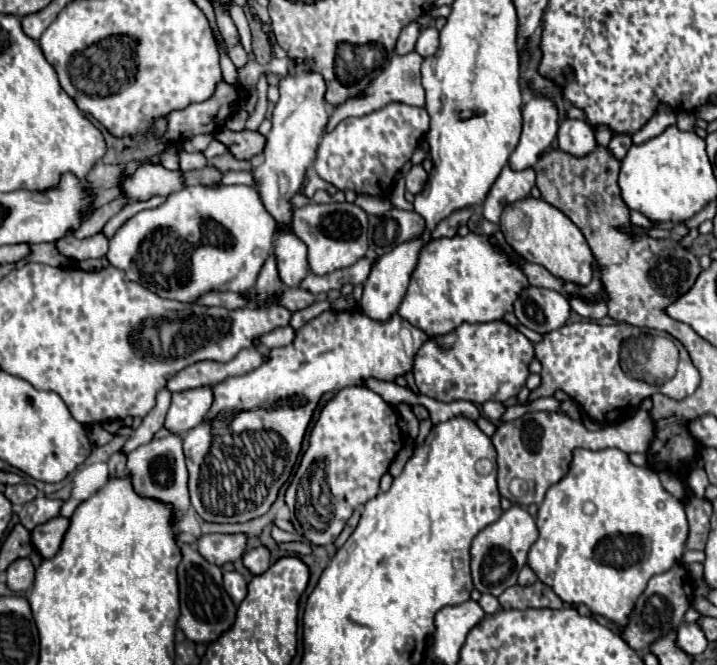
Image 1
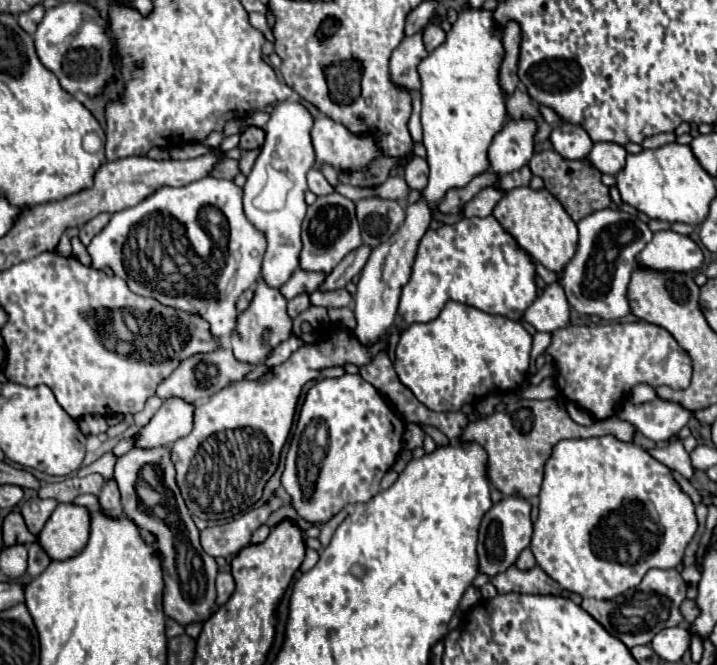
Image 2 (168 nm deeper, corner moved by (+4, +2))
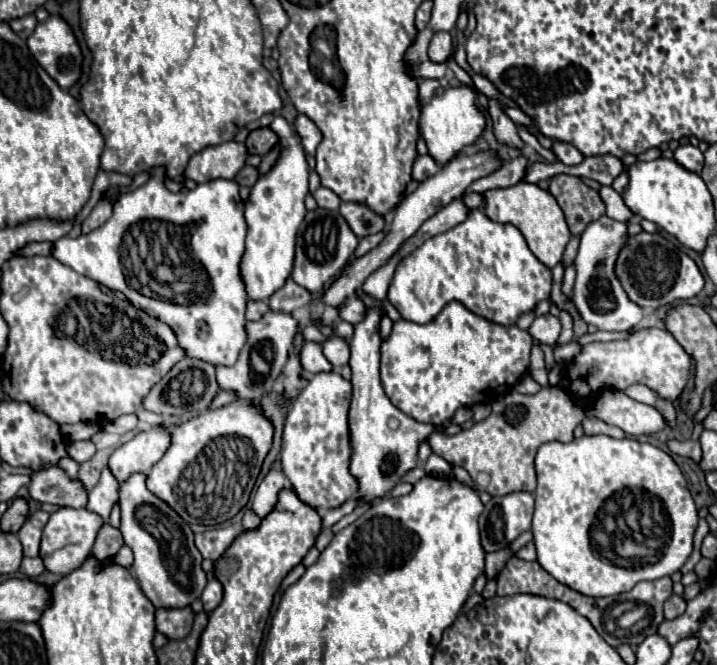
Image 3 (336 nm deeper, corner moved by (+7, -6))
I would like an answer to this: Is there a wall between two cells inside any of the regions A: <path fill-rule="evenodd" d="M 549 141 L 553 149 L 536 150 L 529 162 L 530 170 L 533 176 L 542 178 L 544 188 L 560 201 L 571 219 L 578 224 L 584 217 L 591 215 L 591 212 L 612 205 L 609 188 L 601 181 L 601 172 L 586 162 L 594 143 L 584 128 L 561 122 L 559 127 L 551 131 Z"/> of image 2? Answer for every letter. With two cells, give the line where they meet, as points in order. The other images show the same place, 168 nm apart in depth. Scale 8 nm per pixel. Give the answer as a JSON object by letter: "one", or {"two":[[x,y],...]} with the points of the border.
{"A":{"two":[[552,149],[565,158],[585,160]]}}

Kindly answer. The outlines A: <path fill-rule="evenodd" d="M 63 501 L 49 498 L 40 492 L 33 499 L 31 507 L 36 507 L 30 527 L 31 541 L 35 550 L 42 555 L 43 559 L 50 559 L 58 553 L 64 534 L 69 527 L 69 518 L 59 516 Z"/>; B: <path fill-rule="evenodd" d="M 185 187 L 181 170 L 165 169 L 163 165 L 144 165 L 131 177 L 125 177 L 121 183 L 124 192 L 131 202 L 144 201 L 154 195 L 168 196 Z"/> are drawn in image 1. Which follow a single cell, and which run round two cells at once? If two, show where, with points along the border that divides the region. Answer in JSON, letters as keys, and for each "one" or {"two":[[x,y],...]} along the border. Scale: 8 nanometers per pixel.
{"A":{"two":[[59,516],[54,516],[41,524],[32,526]]},"B":"one"}

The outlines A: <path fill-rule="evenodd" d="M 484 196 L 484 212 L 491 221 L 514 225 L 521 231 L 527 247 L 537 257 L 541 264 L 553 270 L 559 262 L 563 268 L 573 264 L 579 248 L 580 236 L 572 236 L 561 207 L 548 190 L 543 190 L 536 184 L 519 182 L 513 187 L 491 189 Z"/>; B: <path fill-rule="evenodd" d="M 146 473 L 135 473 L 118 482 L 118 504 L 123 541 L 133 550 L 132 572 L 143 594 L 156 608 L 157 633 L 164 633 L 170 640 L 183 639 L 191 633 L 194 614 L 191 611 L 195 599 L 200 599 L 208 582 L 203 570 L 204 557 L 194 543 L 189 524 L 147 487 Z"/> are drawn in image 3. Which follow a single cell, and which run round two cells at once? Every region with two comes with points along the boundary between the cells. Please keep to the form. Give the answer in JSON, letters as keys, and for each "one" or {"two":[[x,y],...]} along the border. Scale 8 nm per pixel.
{"A":{"two":[[572,236],[562,252],[561,261]]},"B":{"two":[[189,606],[184,608],[156,609]]}}

